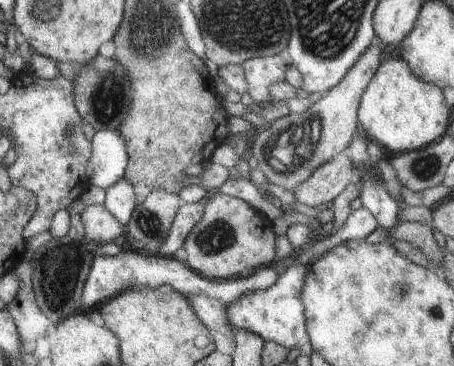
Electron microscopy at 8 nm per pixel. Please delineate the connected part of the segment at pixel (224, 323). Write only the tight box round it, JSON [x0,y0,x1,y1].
[188,294,234,337]

